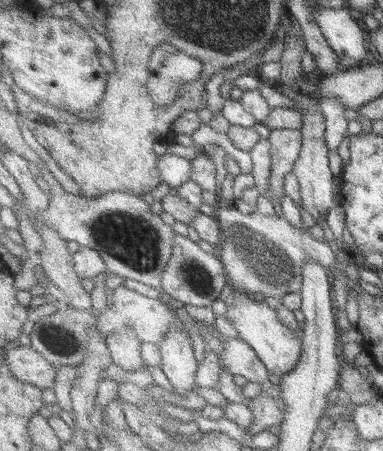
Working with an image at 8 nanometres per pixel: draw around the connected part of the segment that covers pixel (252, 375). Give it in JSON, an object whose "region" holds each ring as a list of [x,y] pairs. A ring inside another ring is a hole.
{"region":[[[240,337],[224,339],[225,350],[218,354],[222,369],[233,376],[244,377],[248,382],[261,385],[268,380],[270,373],[258,358],[255,349]]]}

